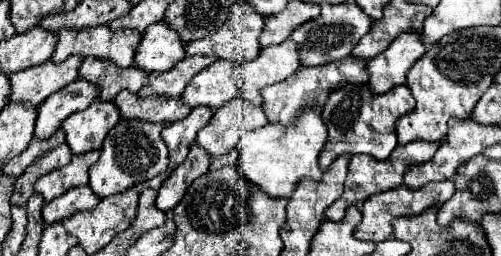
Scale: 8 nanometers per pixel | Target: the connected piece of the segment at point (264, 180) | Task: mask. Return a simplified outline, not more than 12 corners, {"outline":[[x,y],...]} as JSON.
{"outline":[[304,107],[268,123],[236,146],[238,169],[272,197],[322,179],[328,131]]}

